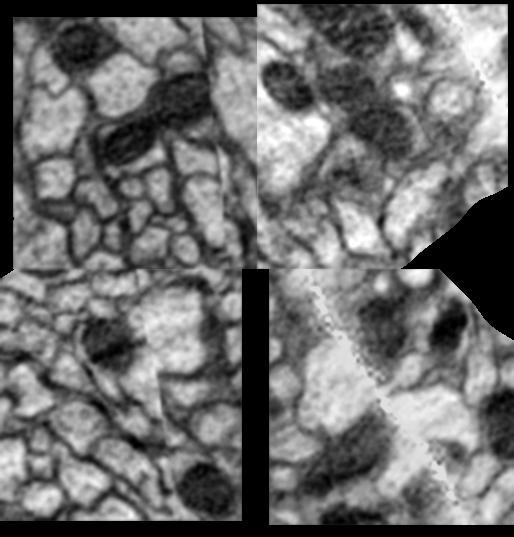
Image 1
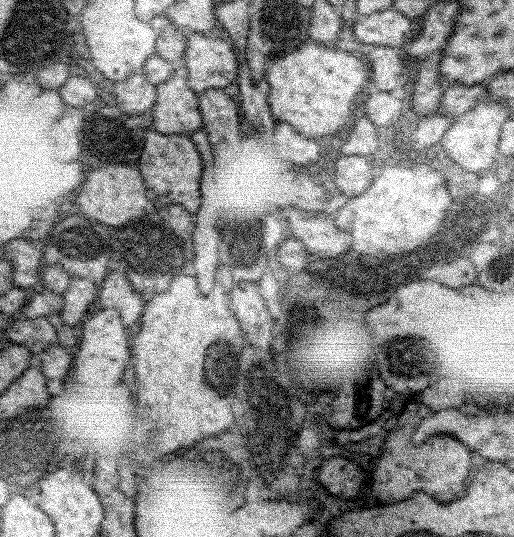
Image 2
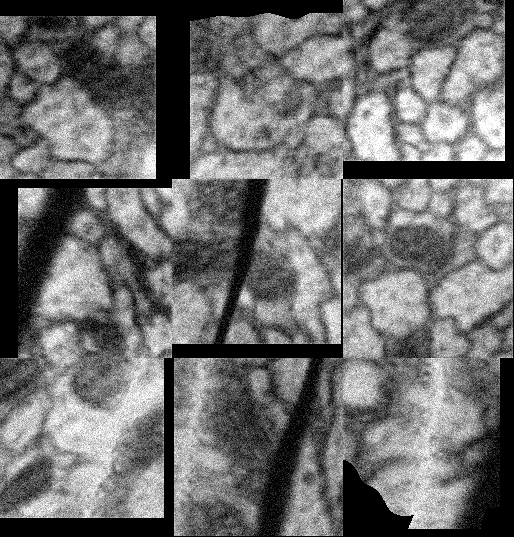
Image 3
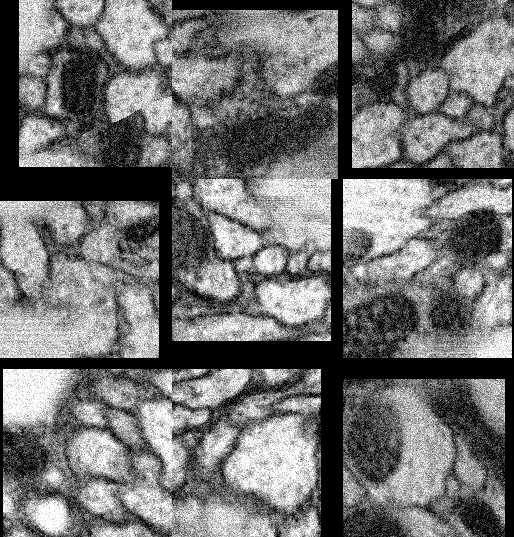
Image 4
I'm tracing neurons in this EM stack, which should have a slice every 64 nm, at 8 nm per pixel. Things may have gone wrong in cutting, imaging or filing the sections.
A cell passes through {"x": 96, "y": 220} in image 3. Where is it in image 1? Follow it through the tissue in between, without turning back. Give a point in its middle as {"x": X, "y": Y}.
{"x": 184, "y": 393}

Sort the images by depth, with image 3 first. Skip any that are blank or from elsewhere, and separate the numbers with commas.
3, 4, 1, 2

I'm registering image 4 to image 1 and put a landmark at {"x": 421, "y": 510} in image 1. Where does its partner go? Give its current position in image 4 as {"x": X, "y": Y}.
{"x": 364, "y": 414}

